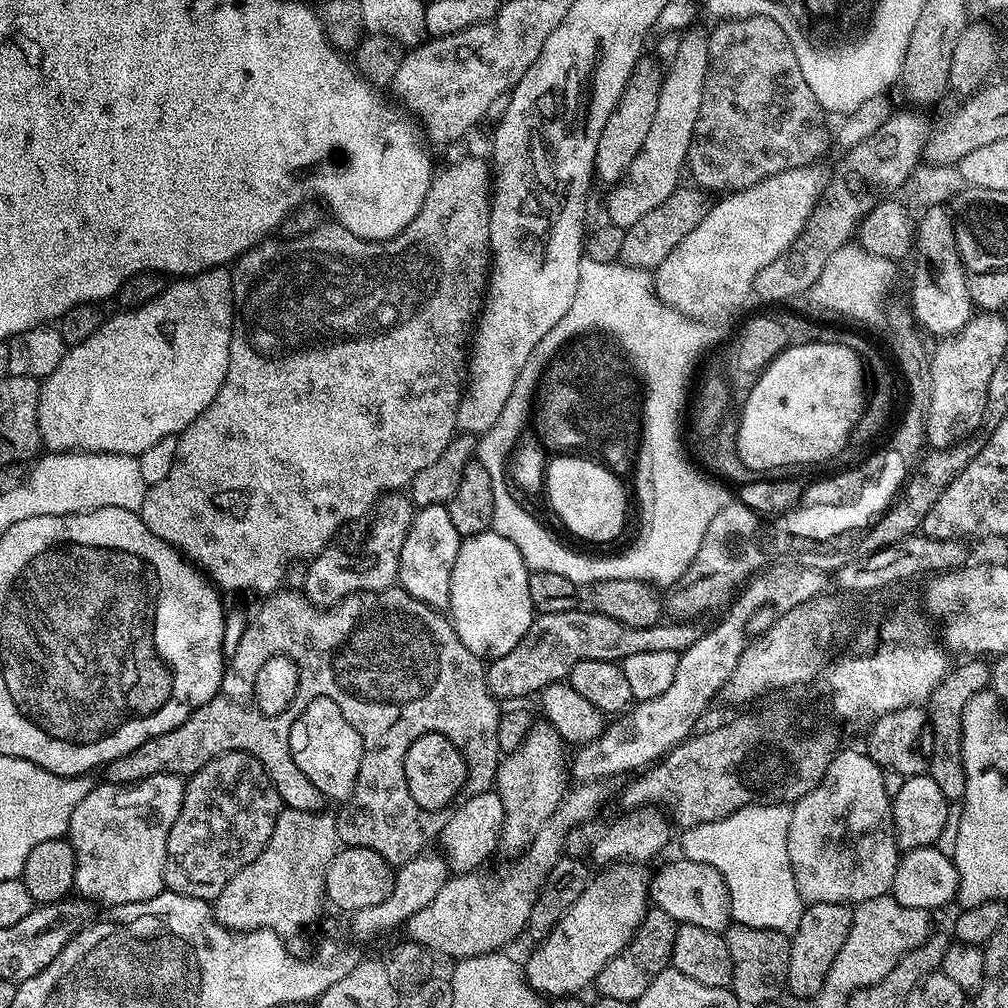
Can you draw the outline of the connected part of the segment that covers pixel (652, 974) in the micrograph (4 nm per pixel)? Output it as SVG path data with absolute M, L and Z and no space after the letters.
M649 907L627 946L614 954L614 958L610 958L610 962L606 962L606 966L602 966L596 975L594 988L597 988L597 993L606 998L622 998L633 1002L642 998L642 994L646 994L646 986L650 986L650 982L654 982L654 978L658 978L658 974L671 965L677 927L678 921L670 918L666 910Z

